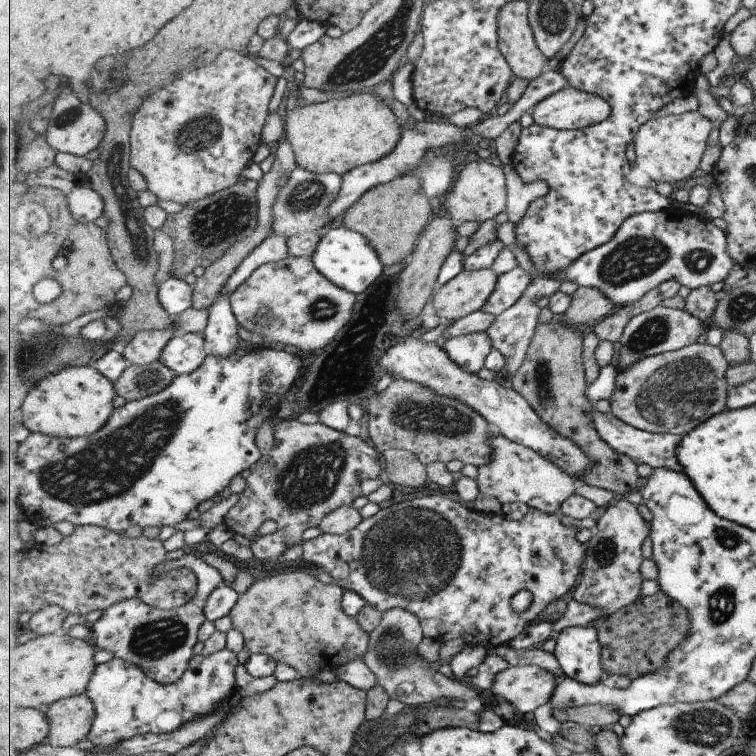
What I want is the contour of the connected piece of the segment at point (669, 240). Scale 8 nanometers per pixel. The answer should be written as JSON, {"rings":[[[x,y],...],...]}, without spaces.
{"rings":[[[671,207],[659,212],[640,212],[625,220],[607,244],[586,252],[568,269],[549,271],[533,264],[531,272],[517,266],[507,273],[501,273],[494,293],[482,311],[496,317],[509,310],[535,277],[557,278],[561,282],[571,280],[581,287],[599,288],[617,307],[641,300],[650,290],[671,279],[691,291],[705,285],[711,286],[725,280],[737,263],[728,253],[727,243],[725,230],[689,211]]]}

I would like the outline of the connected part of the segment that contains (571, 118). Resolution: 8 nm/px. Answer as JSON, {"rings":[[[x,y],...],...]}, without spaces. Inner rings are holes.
{"rings":[[[563,87],[545,97],[532,110],[535,124],[552,129],[584,129],[610,117],[610,103],[573,87]]]}

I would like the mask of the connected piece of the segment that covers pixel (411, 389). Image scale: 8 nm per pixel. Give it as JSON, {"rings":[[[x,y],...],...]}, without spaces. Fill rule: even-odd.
{"rings":[[[403,377],[395,378],[386,389],[368,400],[366,410],[368,411],[370,440],[381,454],[389,449],[403,449],[416,454],[419,460],[426,465],[435,461],[446,463],[451,460],[460,460],[465,465],[480,467],[488,463],[490,459],[492,448],[488,443],[488,438],[495,433],[495,429],[488,420],[467,403],[453,397],[440,395],[420,382]]]}

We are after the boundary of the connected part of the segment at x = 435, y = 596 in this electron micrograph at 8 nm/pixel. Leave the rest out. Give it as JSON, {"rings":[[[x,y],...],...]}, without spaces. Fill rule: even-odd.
{"rings":[[[437,494],[436,496],[425,496],[422,498],[413,498],[402,503],[390,505],[379,511],[374,517],[363,519],[359,526],[353,528],[349,532],[342,535],[334,535],[331,533],[321,533],[313,539],[308,539],[300,545],[302,553],[301,560],[314,564],[318,570],[327,572],[337,584],[341,584],[345,592],[355,591],[360,594],[369,605],[375,606],[383,613],[393,607],[401,607],[414,612],[422,622],[425,637],[431,637],[437,642],[447,642],[453,638],[463,638],[469,647],[485,646],[493,648],[494,646],[505,645],[515,636],[519,636],[532,620],[535,620],[541,612],[549,604],[553,604],[555,600],[563,598],[563,594],[567,594],[579,580],[581,574],[581,566],[583,560],[586,560],[589,546],[586,543],[577,540],[577,531],[579,528],[568,528],[561,522],[561,515],[548,515],[539,509],[529,508],[523,518],[518,521],[510,521],[503,515],[497,516],[493,513],[483,513],[469,507],[465,507],[464,503],[455,502],[449,496]],[[522,590],[530,590],[533,595],[533,602],[525,612],[517,612],[513,608],[513,597]]]}

